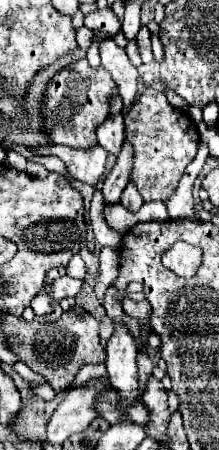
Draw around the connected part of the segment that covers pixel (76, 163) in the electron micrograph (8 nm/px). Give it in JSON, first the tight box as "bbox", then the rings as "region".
{"bbox":[49,146,107,186],"region":[[[51,146],[49,154],[59,156],[67,170],[81,182],[97,186],[105,172],[107,150],[101,146],[91,148],[71,148],[71,146]]]}

